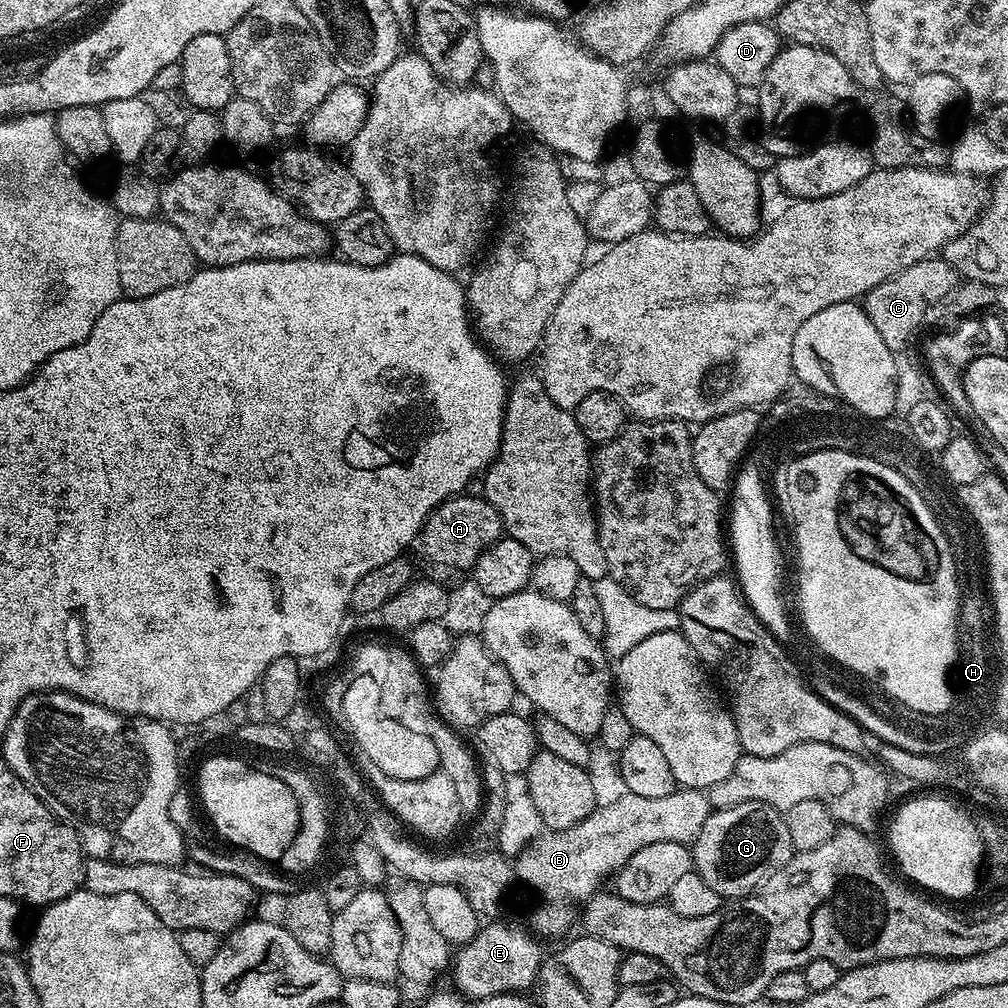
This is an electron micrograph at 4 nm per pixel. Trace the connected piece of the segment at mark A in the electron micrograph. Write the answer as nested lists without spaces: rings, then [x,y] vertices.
[[[461,494],[450,500],[445,500],[428,515],[428,521],[420,531],[418,544],[424,547],[424,552],[436,564],[444,568],[464,568],[471,570],[480,555],[498,539],[504,532],[504,524],[500,521],[498,510],[483,495],[468,496]]]

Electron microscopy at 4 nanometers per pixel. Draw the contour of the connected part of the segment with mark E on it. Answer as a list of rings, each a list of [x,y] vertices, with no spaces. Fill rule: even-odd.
[[[485,923],[480,933],[455,953],[450,976],[452,972],[456,979],[455,991],[469,1001],[485,1000],[487,996],[501,996],[503,992],[523,993],[528,990],[524,988],[536,984],[536,975],[546,959],[546,953],[540,949],[541,941],[531,931],[507,928],[500,923]]]

